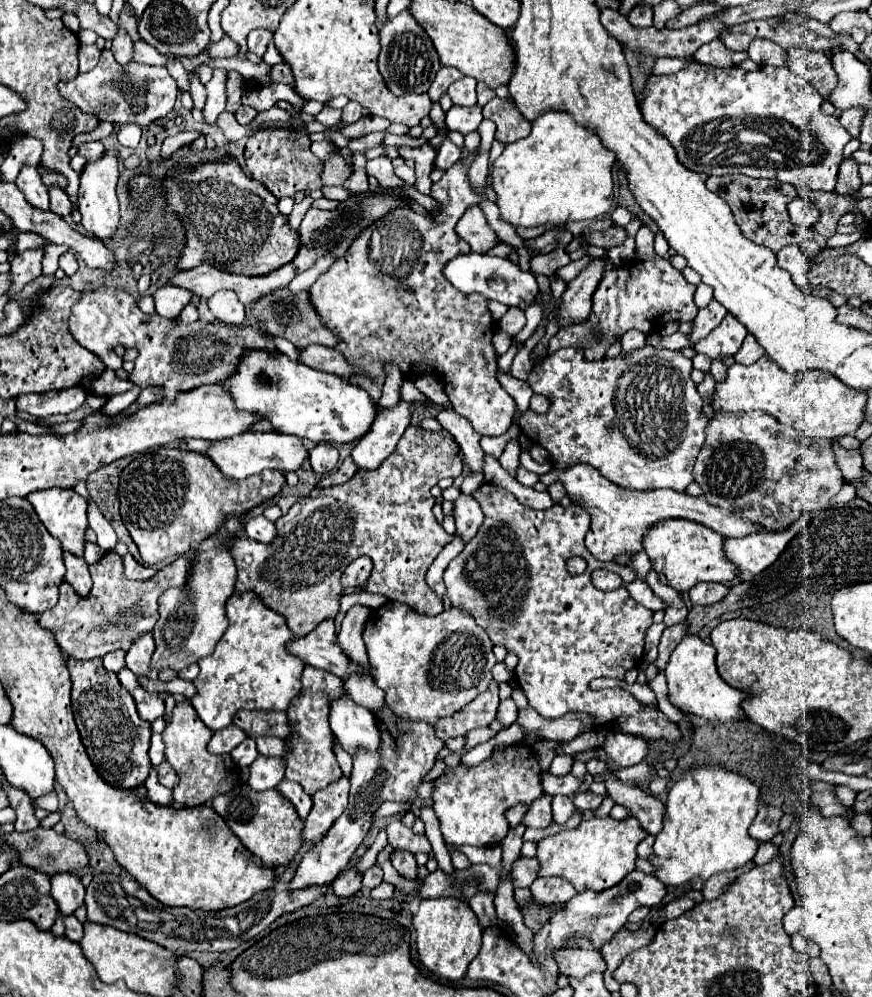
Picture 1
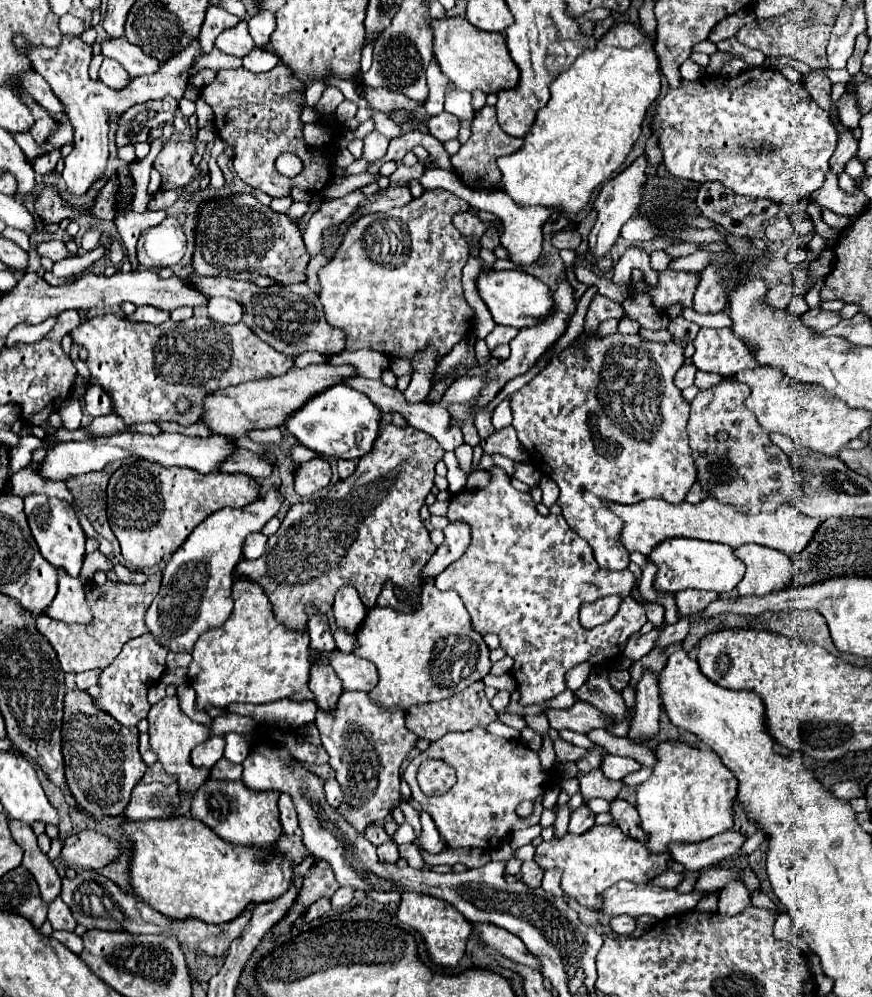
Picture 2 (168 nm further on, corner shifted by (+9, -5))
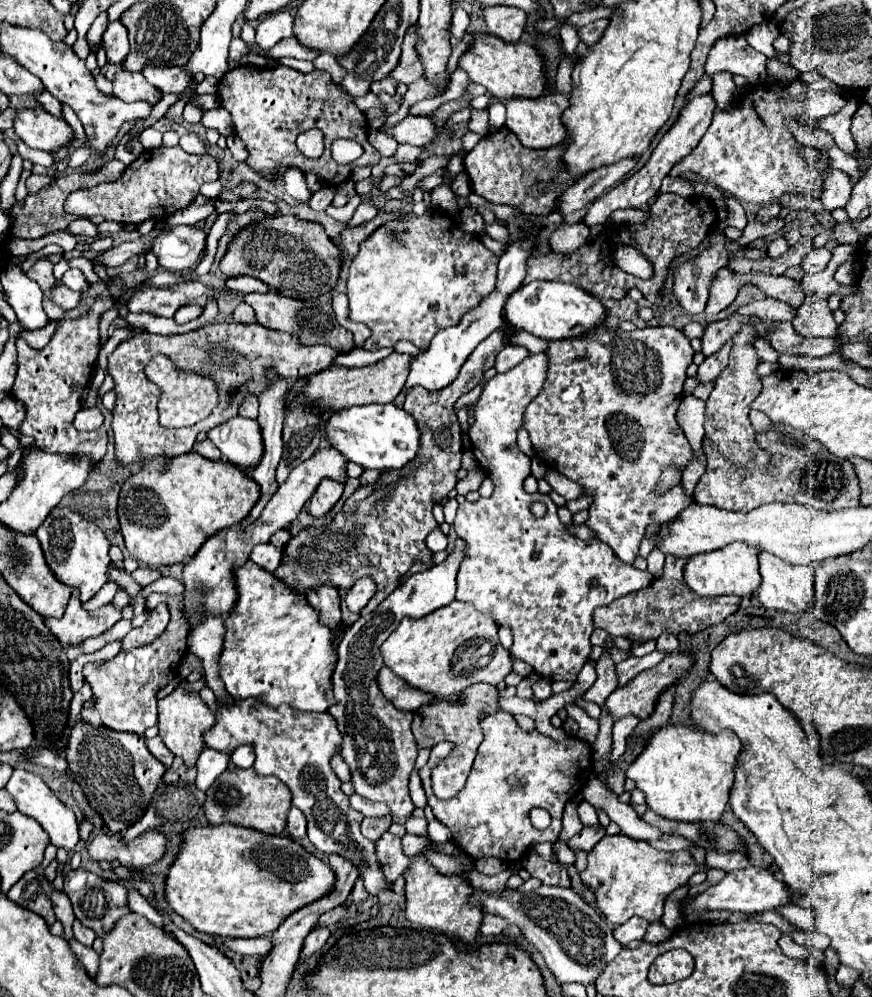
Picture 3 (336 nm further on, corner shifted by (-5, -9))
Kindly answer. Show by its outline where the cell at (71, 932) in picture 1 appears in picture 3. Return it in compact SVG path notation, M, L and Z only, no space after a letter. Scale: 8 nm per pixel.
M70 940L70 948L76 954L76 958L82 962L82 966L86 968L88 976L96 978L96 972L98 972L98 954L92 948L82 946L78 940Z

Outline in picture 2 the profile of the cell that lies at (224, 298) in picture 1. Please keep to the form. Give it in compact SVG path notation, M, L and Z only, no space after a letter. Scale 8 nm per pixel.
M210 298L208 316L220 324L238 324L242 320L242 306L230 298Z

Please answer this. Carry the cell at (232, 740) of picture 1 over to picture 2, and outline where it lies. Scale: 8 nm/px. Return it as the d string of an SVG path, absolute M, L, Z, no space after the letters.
M210 736L204 744L198 744L192 750L192 764L212 768L222 758L222 752L224 752L224 738L222 736Z

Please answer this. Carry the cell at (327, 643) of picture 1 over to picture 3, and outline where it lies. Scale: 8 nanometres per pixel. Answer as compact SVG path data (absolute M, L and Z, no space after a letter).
M382 668L380 674L378 674L378 684L380 684L380 690L382 694L400 710L408 710L408 712L416 712L416 708L422 708L422 706L428 706L428 704L434 704L434 702L440 702L440 700L446 700L448 704L456 704L460 700L460 694L458 696L446 696L446 698L440 698L440 696L428 696L426 692L416 692L416 688L412 688L410 684L406 684L404 680L400 680L400 676L396 676L390 668Z

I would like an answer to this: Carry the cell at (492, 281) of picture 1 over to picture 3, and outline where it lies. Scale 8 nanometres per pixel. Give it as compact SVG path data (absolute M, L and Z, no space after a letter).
M534 280L532 284L520 286L514 294L510 294L506 306L506 320L516 330L526 330L544 340L564 340L564 338L580 338L596 332L604 318L606 308L598 298L588 294L586 290L564 284L564 282L542 282Z

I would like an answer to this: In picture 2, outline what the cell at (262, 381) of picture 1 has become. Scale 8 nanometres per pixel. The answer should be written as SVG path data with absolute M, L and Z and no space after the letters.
M336 384L326 388L324 392L312 396L306 400L306 404L298 410L294 410L286 420L284 428L296 436L296 440L322 454L322 456L334 456L334 458L344 458L344 460L358 460L366 452L370 452L378 428L380 428L380 410L372 404L370 398L366 398L362 392L352 390L346 384Z

